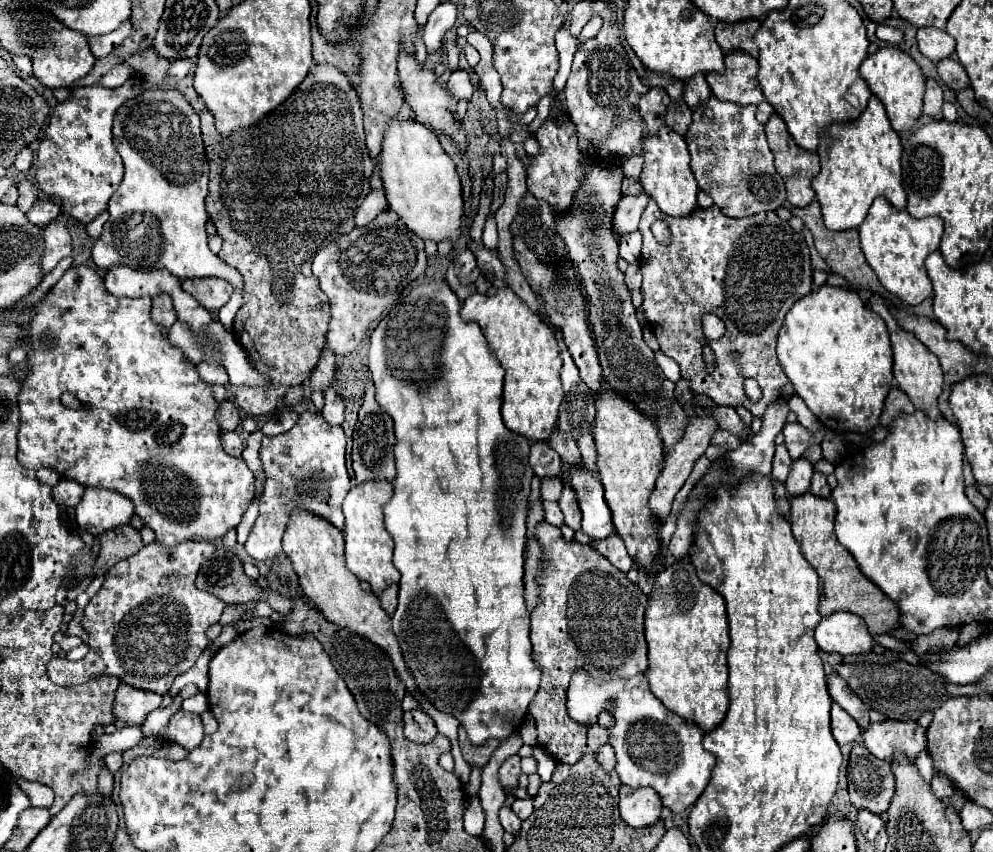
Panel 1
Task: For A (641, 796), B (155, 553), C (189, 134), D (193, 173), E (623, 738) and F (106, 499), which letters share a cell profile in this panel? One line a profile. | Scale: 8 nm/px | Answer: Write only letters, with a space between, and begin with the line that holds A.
A
B
C D
E
F

